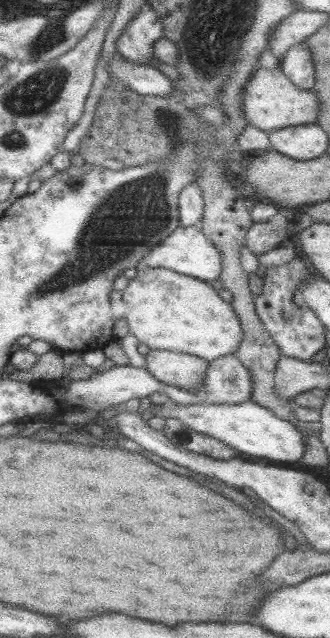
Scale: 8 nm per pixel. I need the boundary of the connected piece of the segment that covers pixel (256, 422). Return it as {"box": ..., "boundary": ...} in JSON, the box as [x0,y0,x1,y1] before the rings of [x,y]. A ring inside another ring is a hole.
{"box":[154,399,305,463],"boundary":[[[253,399],[236,404],[182,404],[169,400],[164,404],[155,404],[154,411],[165,420],[177,419],[189,429],[217,437],[251,457],[269,457],[281,463],[293,463],[293,461],[301,461],[305,453],[305,437],[299,426],[275,416],[272,410],[259,405]]]}

